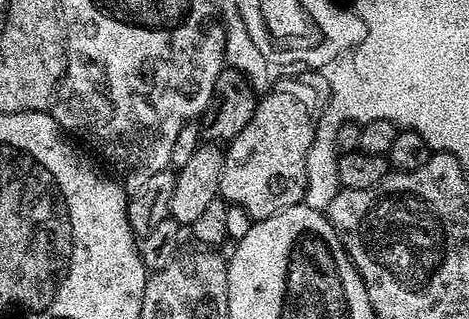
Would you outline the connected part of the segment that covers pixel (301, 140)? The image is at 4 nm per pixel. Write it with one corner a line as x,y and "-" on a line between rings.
281,79
271,87
264,92
266,95
260,96
255,113
251,121
247,121
243,133
235,136
232,143
224,148
225,160
219,181
220,198
226,204
243,209
254,221
271,217
288,207
298,206
304,200
309,150
313,147
317,122
321,120
323,110
322,92
320,95
311,84
301,79

